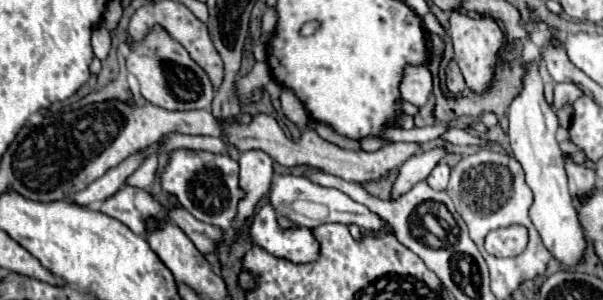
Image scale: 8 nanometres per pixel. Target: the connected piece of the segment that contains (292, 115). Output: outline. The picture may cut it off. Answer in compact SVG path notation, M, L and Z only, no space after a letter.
M282 88L280 104L284 116L288 116L288 120L294 122L298 128L304 128L308 124L308 112L304 112L304 106L300 104L300 100L296 100L296 96L292 96L292 92L288 92L288 88Z

